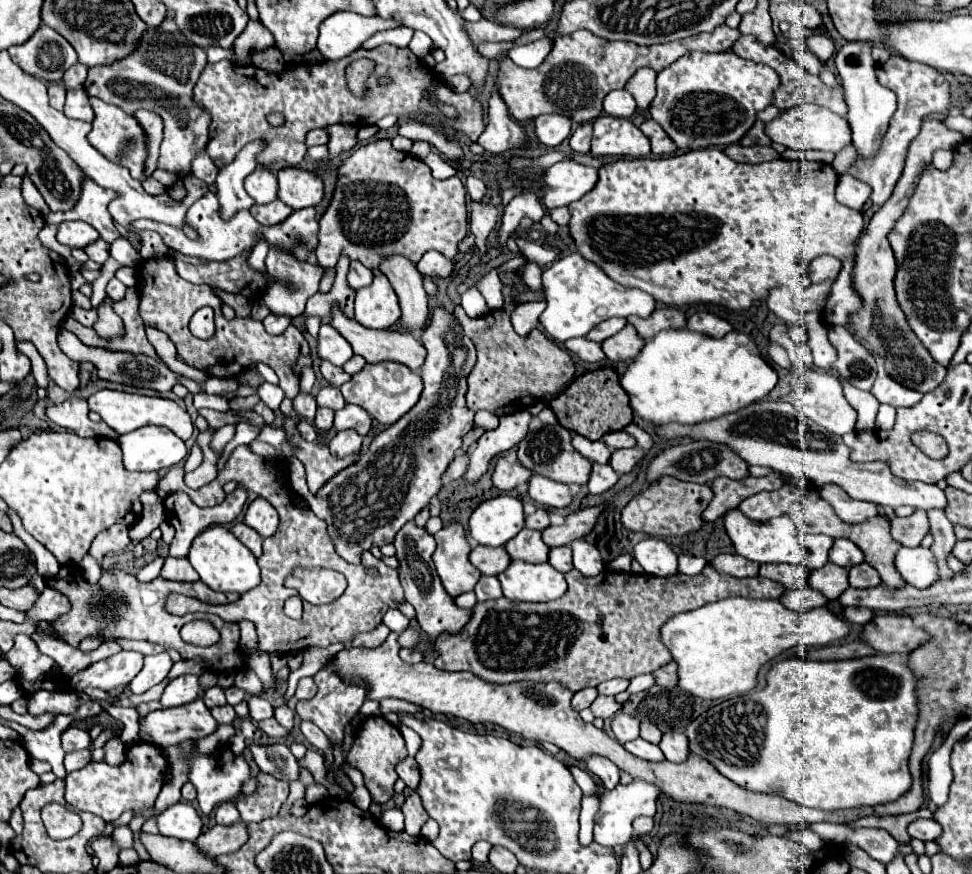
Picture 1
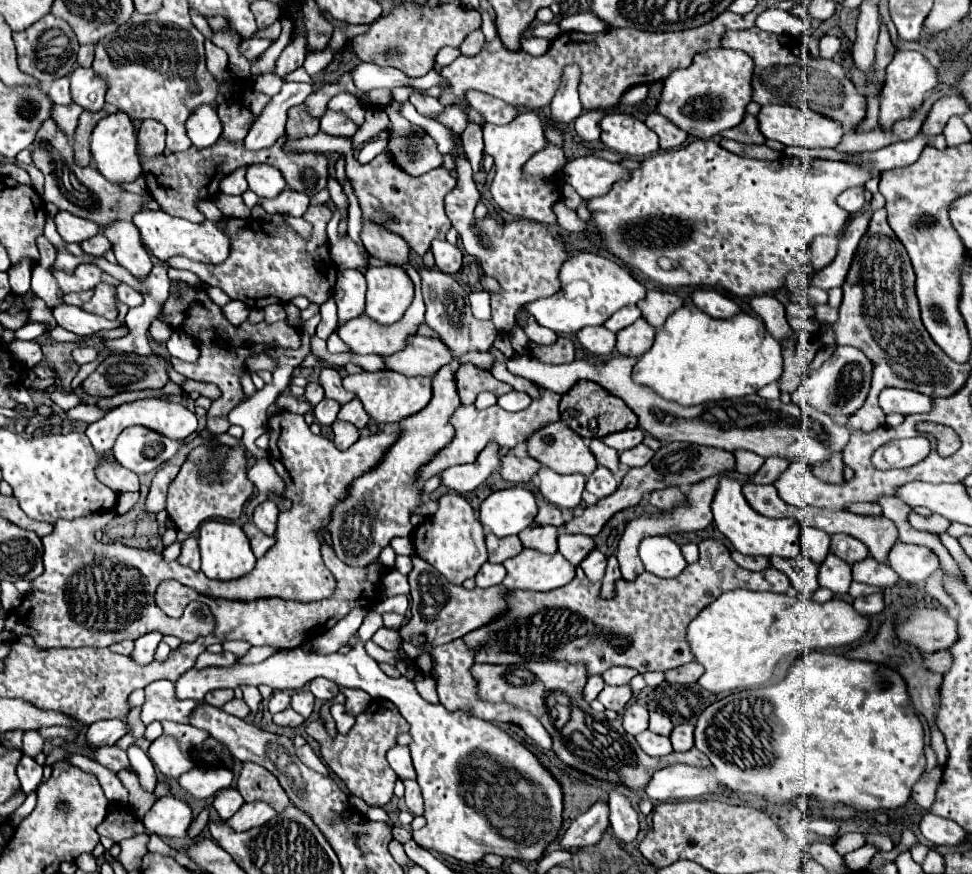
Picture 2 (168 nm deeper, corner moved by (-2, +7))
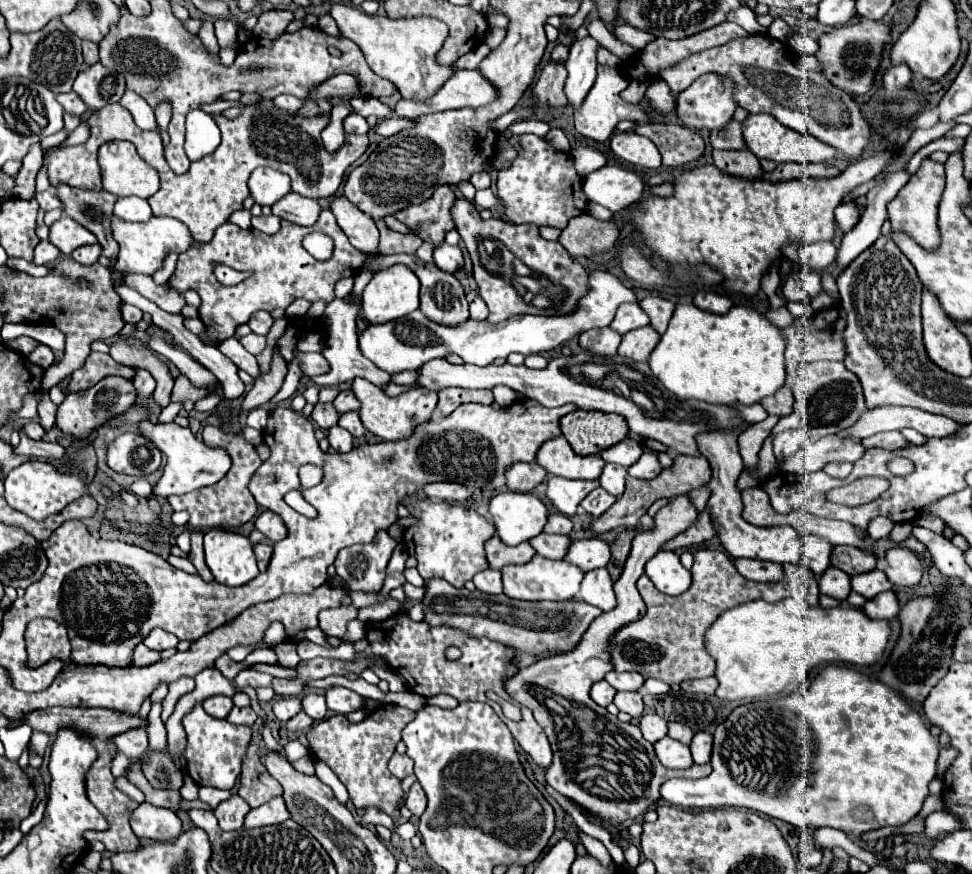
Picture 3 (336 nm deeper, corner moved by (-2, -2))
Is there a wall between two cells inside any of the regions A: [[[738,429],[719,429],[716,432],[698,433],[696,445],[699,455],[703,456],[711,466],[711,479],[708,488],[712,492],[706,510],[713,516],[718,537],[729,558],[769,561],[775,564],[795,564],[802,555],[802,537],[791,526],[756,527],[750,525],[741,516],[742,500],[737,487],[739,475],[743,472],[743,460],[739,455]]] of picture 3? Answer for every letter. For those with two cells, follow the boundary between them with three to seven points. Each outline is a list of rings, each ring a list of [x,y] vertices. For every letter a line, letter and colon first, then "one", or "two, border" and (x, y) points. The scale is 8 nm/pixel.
A: one

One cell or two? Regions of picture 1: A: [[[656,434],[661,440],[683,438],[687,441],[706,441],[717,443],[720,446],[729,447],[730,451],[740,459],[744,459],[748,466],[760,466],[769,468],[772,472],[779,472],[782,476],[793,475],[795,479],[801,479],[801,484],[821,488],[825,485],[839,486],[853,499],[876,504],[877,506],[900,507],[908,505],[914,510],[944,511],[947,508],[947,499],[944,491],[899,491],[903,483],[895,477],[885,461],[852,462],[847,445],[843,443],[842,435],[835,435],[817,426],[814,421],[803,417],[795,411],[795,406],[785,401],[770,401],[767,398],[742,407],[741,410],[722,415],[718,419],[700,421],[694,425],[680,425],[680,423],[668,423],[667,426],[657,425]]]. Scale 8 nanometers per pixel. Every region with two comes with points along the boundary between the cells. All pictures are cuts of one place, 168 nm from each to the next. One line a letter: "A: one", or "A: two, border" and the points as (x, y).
A: one

